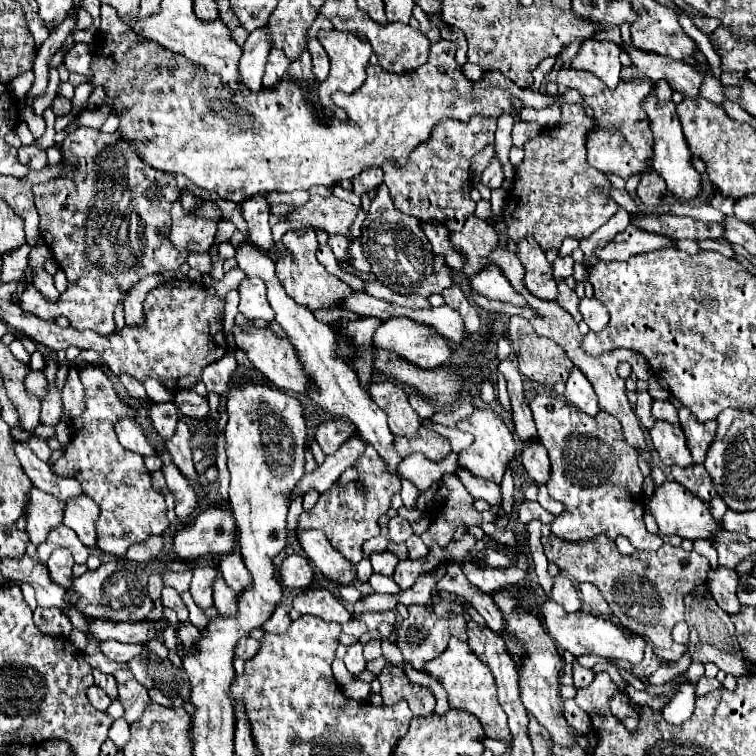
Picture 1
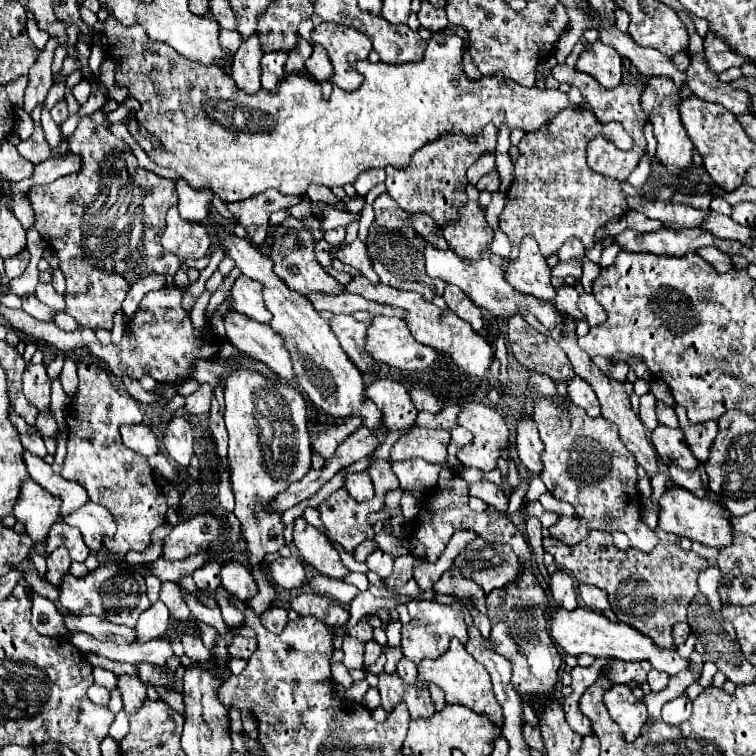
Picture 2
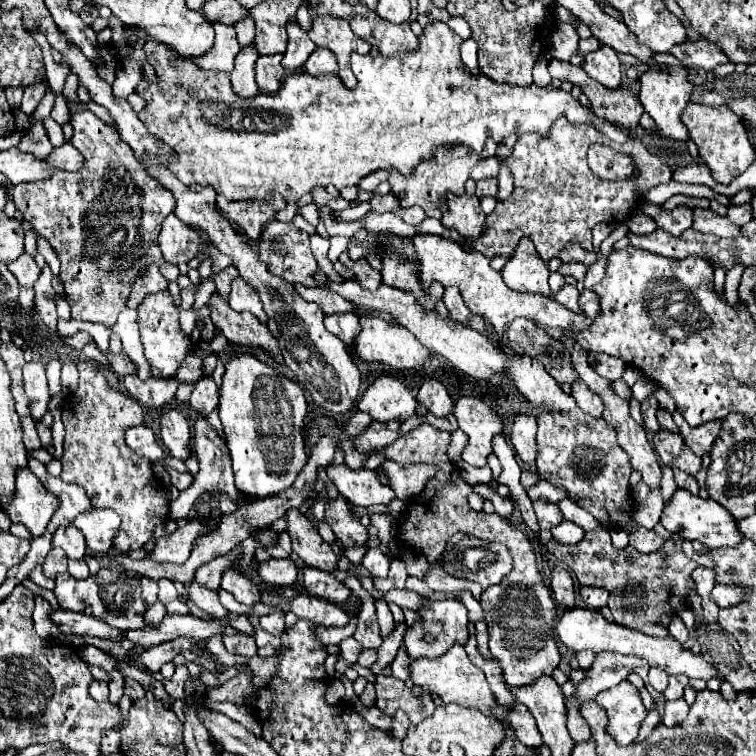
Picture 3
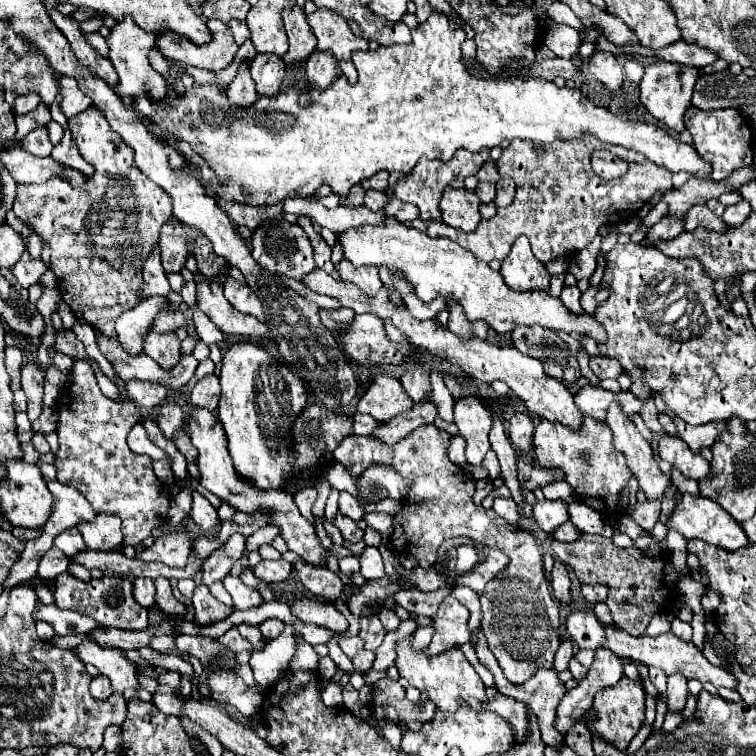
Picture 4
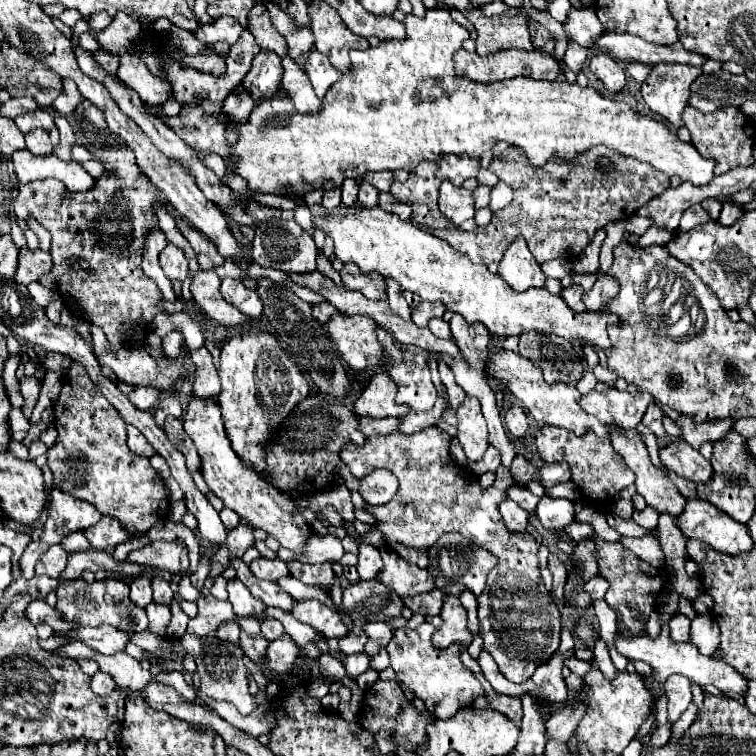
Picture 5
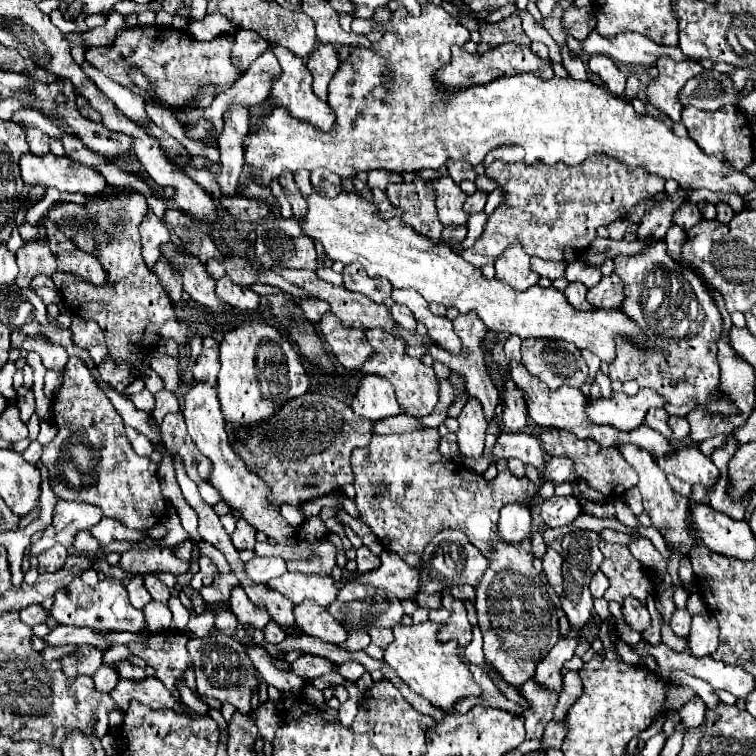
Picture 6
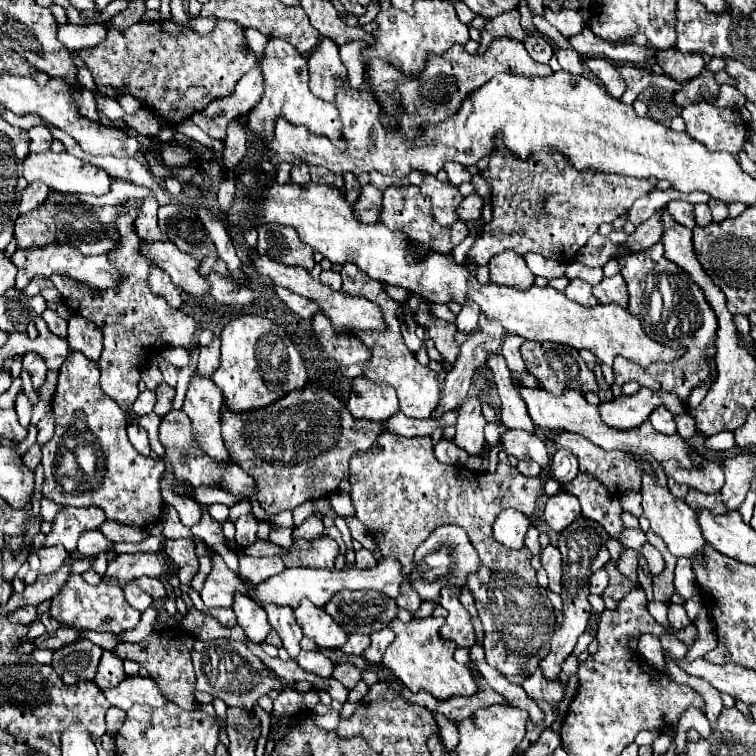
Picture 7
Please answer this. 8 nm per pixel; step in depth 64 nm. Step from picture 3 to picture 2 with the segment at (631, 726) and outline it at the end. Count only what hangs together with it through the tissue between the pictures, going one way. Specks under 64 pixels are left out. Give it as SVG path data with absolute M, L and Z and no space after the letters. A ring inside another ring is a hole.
M620 684L604 692L604 704L610 712L610 718L620 726L622 738L626 742L634 742L640 736L640 728L646 722L646 704L638 700L630 686Z

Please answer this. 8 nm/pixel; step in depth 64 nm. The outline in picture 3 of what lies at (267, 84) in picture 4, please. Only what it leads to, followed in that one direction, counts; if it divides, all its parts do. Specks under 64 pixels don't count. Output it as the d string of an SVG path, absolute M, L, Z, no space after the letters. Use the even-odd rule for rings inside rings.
M270 54L270 56L258 56L256 60L256 82L260 92L264 94L276 94L284 80L284 68L282 68L282 54Z

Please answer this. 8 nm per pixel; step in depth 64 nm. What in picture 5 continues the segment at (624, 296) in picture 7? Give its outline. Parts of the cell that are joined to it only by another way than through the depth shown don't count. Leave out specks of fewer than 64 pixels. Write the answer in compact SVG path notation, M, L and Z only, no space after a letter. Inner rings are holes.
M602 274L596 280L594 288L584 294L584 304L590 312L600 312L610 300L616 298L618 292L620 292L620 286L618 286L616 278L612 278L610 274Z

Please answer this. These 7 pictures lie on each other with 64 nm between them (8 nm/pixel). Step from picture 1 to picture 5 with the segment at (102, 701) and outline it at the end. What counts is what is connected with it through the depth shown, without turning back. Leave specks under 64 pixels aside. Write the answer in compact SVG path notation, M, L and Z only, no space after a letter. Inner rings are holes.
M98 670L98 672L92 676L92 690L94 690L98 696L106 696L106 694L110 694L114 688L116 688L116 682L114 682L114 678L112 678L110 674Z

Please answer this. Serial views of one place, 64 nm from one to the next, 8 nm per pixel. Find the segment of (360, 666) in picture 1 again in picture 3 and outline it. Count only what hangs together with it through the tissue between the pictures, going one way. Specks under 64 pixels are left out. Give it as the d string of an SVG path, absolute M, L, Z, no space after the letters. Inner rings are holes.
M346 638L346 640L342 640L338 646L340 646L342 659L336 663L336 670L343 674L348 666L356 662L358 654L362 652L362 644L360 644L358 640L354 640L354 638Z

